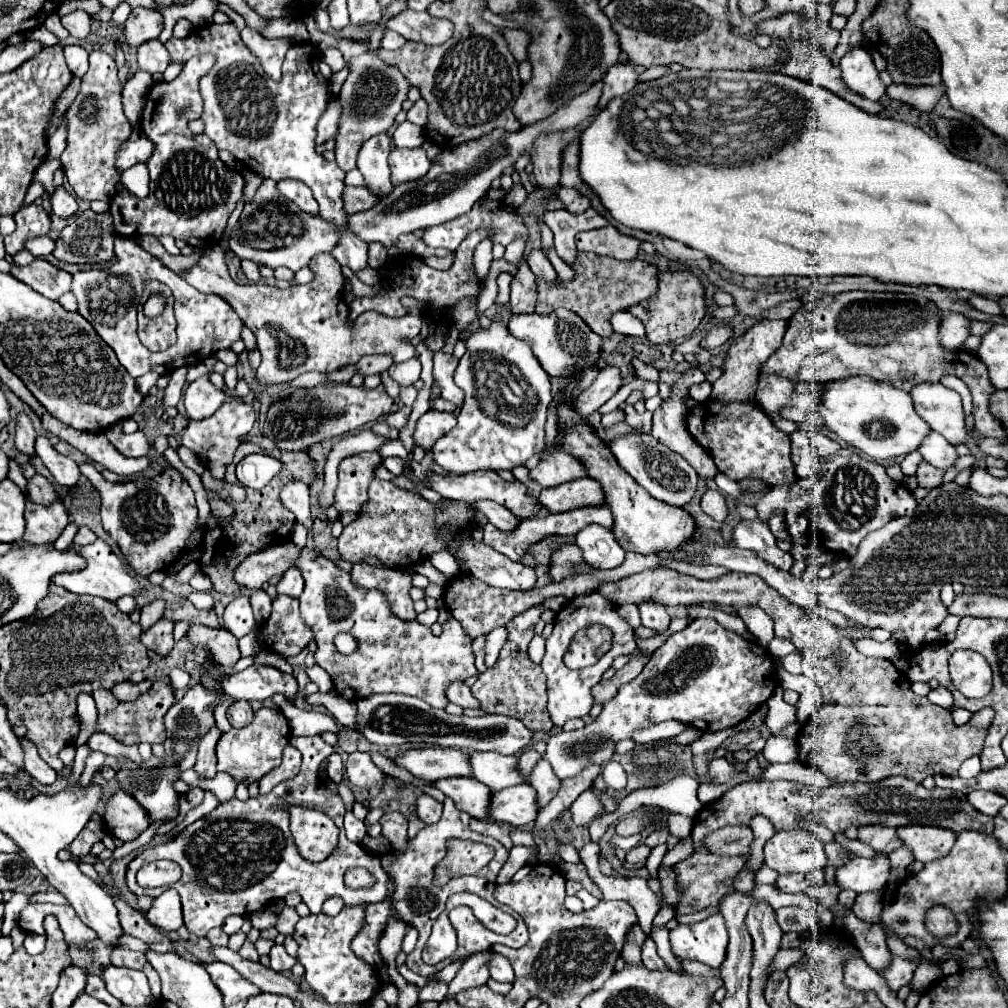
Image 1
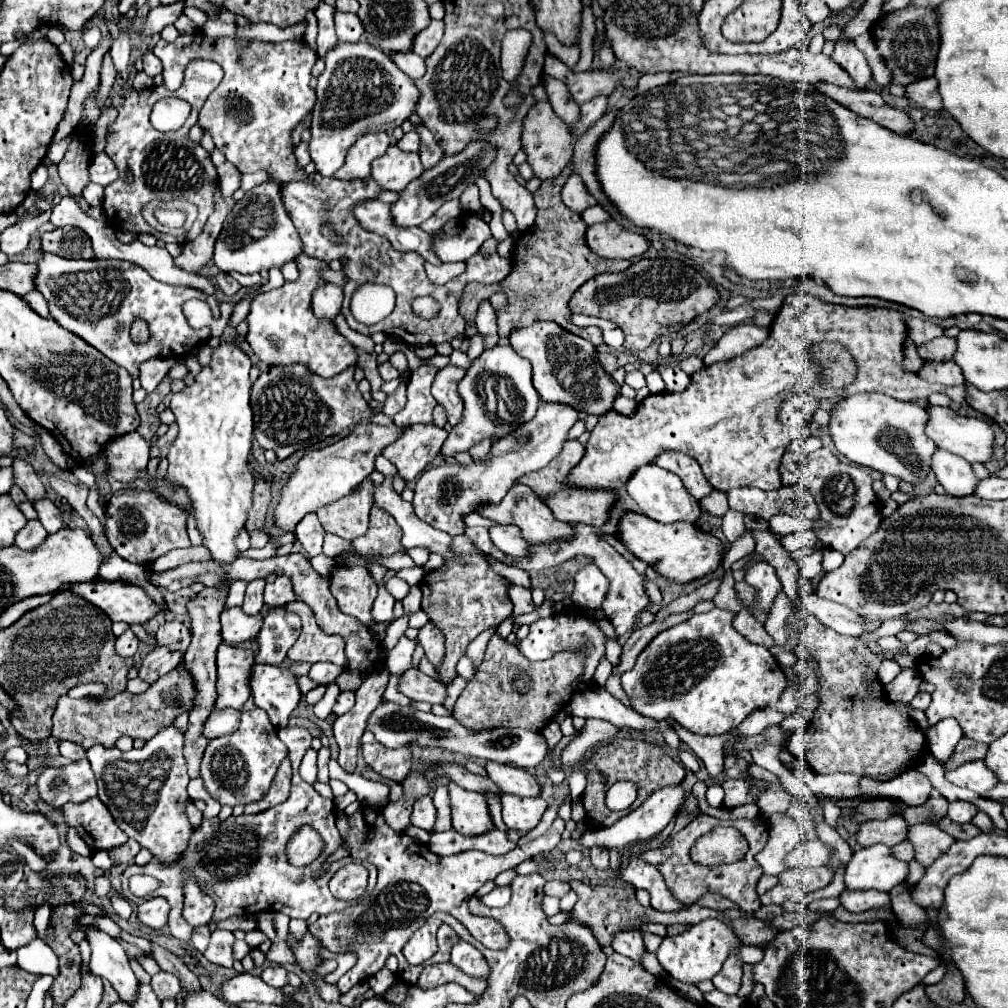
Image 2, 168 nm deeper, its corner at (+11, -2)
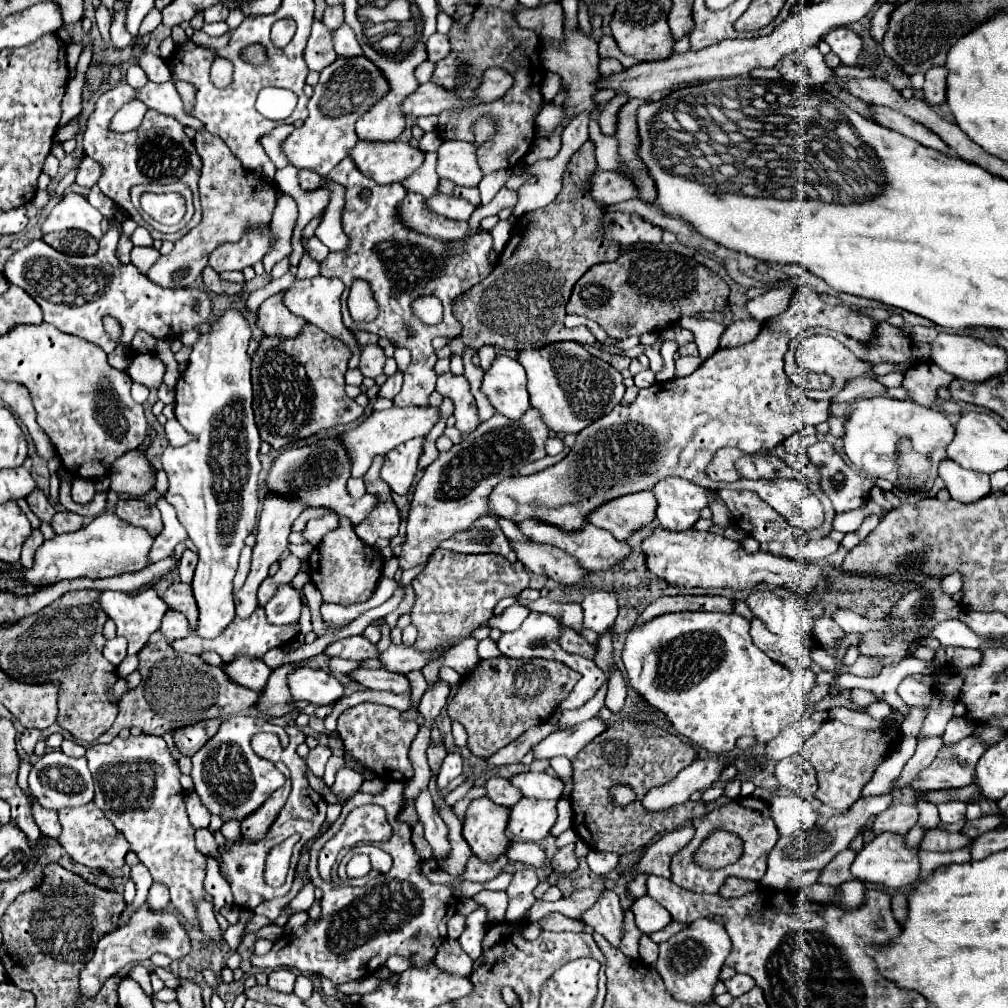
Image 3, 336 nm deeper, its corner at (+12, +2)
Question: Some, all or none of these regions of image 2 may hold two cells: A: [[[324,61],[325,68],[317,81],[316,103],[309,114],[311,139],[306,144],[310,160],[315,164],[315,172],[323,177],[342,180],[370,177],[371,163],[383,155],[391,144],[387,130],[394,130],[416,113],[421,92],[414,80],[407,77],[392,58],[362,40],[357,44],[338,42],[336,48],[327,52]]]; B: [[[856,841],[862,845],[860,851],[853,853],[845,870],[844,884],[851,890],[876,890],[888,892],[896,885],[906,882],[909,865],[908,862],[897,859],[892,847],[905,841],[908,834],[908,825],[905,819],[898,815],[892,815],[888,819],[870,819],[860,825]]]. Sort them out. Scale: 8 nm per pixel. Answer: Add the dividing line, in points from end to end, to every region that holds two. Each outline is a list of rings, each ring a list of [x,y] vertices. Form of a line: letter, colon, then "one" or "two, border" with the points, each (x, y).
A: two, border (386, 132), (384, 130), (365, 132), (348, 149), (344, 162), (333, 174), (334, 177)
B: two, border (863, 847), (876, 842), (883, 842), (891, 847)

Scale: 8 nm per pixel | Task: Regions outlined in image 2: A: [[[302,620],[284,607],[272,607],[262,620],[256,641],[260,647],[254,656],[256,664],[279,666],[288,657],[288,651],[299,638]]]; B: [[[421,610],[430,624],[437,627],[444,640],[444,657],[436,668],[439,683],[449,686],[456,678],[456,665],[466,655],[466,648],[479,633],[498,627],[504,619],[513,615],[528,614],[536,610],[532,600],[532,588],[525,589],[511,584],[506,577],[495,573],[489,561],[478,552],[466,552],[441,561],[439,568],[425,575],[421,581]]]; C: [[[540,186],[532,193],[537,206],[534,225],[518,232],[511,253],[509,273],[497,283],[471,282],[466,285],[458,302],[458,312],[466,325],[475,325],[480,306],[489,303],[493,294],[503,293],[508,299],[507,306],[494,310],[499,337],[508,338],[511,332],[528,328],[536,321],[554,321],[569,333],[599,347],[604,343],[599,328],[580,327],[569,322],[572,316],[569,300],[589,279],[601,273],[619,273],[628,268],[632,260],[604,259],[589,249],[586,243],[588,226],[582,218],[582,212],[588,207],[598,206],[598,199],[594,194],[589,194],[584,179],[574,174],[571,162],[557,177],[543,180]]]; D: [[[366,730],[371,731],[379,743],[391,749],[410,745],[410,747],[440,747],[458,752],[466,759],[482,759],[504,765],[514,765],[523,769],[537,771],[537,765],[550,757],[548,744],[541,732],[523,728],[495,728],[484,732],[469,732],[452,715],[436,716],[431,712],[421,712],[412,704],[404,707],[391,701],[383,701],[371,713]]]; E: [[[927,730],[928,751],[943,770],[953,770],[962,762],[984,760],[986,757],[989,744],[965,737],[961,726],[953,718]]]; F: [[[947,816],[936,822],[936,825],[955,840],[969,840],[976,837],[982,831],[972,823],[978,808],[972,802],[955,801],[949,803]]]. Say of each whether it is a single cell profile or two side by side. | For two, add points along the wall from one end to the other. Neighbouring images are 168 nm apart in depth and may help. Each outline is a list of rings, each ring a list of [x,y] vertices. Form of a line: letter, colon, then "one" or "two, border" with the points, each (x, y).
A: one
B: two, border (510, 583), (508, 597), (513, 606), (512, 614)
C: two, border (574, 174), (564, 183), (560, 196), (561, 200), (569, 208), (581, 213)
D: one
E: two, border (964, 736), (958, 741), (951, 756), (940, 766)
F: two, border (947, 816), (959, 823), (971, 822)

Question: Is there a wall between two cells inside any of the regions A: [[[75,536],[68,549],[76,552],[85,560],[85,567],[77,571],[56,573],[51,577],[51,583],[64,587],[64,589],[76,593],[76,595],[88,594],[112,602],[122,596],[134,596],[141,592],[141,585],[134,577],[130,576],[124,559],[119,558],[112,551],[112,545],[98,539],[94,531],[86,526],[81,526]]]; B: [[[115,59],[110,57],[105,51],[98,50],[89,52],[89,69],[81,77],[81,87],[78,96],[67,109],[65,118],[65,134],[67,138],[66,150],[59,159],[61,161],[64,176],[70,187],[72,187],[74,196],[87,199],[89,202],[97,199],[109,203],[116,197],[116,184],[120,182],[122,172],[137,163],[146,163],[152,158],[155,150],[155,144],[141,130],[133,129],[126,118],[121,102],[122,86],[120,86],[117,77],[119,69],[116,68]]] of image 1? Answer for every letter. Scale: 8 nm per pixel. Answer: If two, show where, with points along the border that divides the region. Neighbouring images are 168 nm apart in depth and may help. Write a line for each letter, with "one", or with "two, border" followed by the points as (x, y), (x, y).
A: two, border (96, 537), (88, 544), (73, 542)
B: two, border (133, 129), (118, 152), (116, 165), (123, 171)

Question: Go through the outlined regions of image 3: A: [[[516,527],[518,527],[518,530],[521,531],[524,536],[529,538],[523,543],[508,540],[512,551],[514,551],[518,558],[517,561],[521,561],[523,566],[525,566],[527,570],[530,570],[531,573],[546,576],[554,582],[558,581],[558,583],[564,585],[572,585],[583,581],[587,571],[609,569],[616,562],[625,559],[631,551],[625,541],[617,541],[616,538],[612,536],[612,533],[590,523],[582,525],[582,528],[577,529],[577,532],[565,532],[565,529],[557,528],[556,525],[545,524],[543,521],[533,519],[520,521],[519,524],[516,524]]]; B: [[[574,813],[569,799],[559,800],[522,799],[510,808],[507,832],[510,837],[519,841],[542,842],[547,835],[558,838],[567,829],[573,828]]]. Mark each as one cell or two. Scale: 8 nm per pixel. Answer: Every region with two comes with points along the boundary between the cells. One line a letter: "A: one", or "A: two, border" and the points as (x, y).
A: two, border (529, 538), (550, 544), (570, 554), (587, 570)
B: two, border (557, 800), (557, 816), (548, 832), (549, 834)

